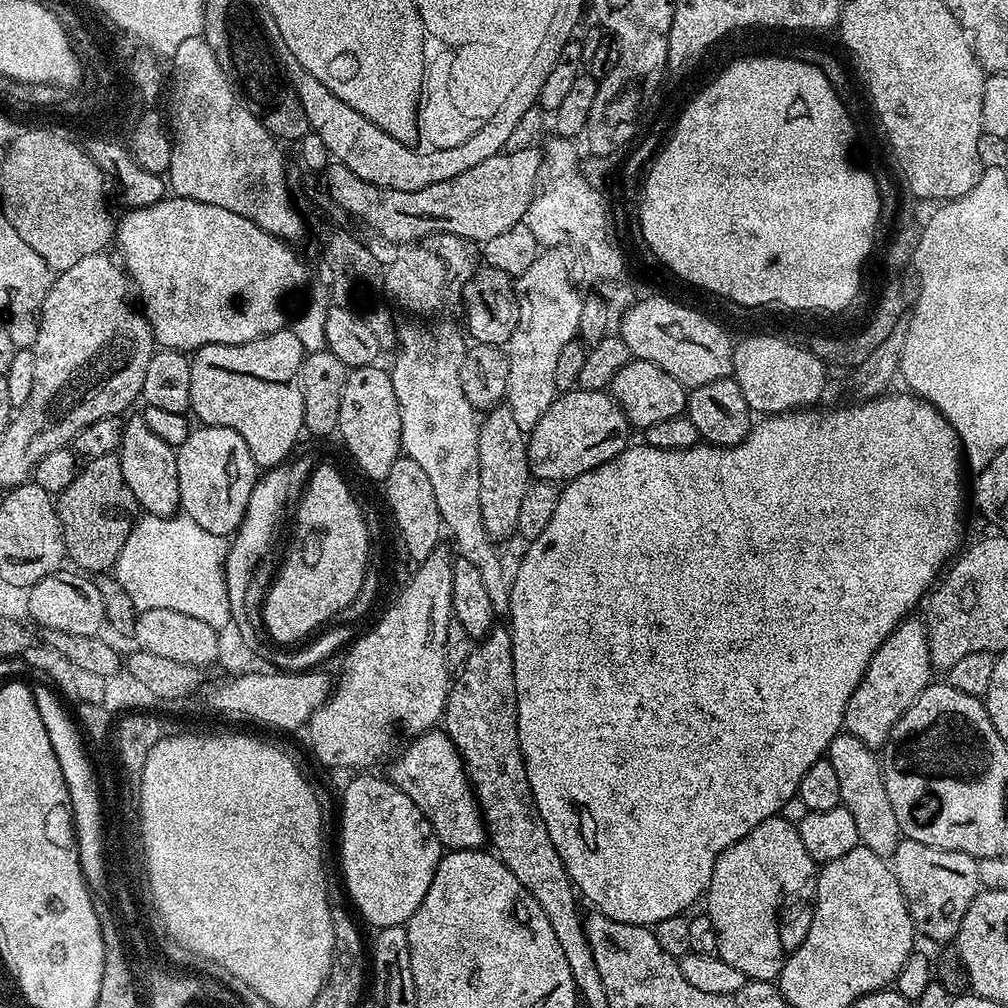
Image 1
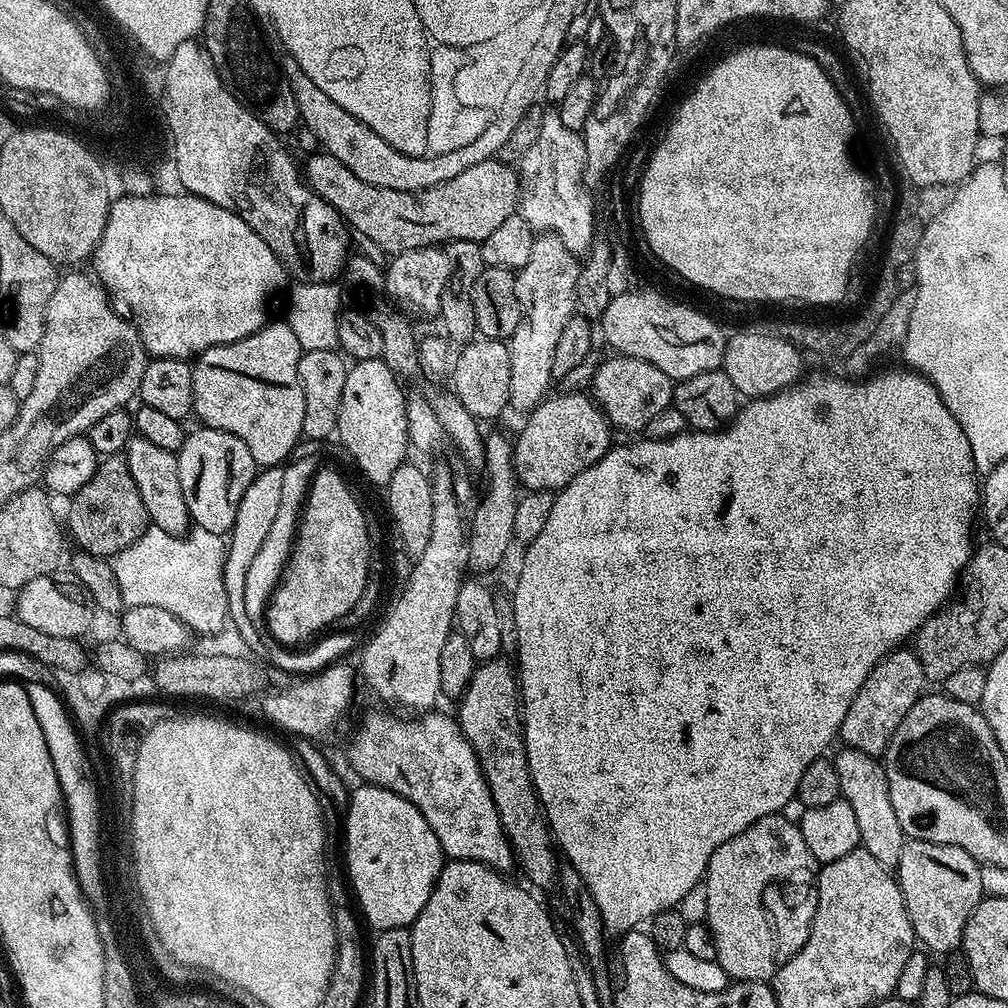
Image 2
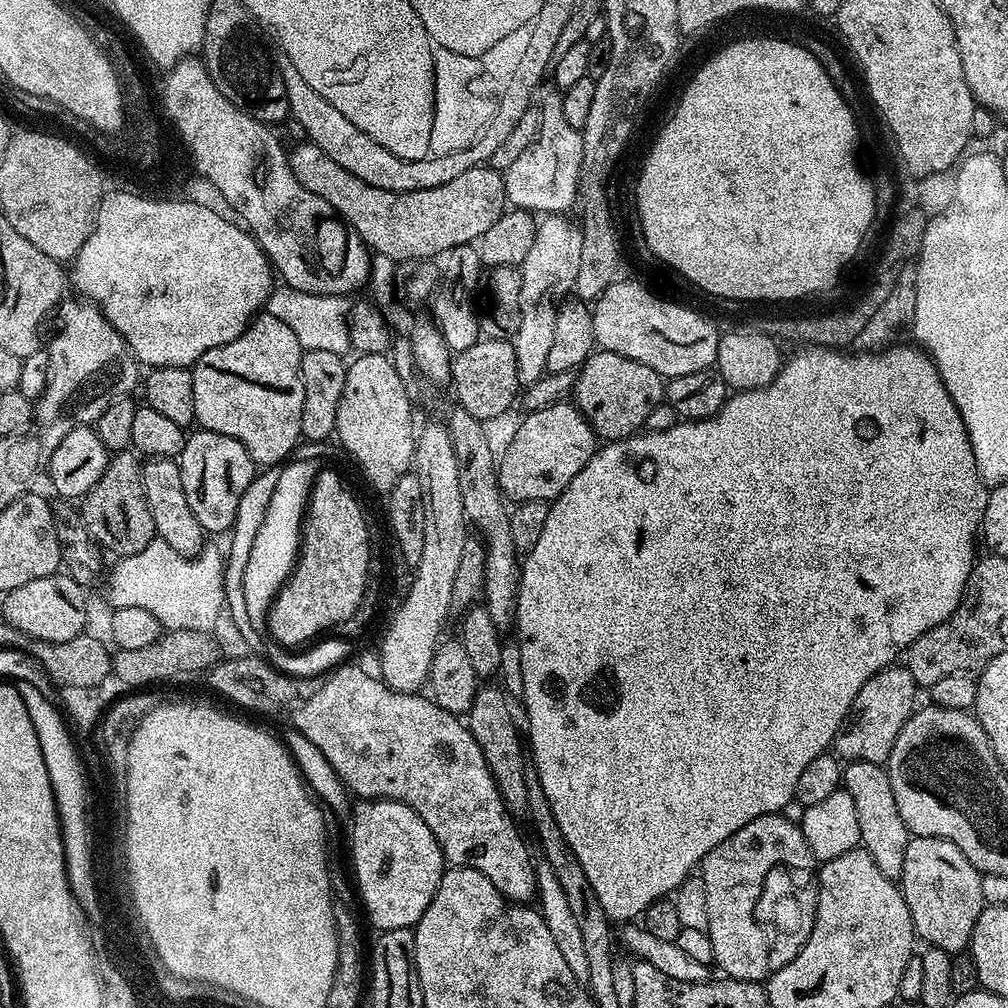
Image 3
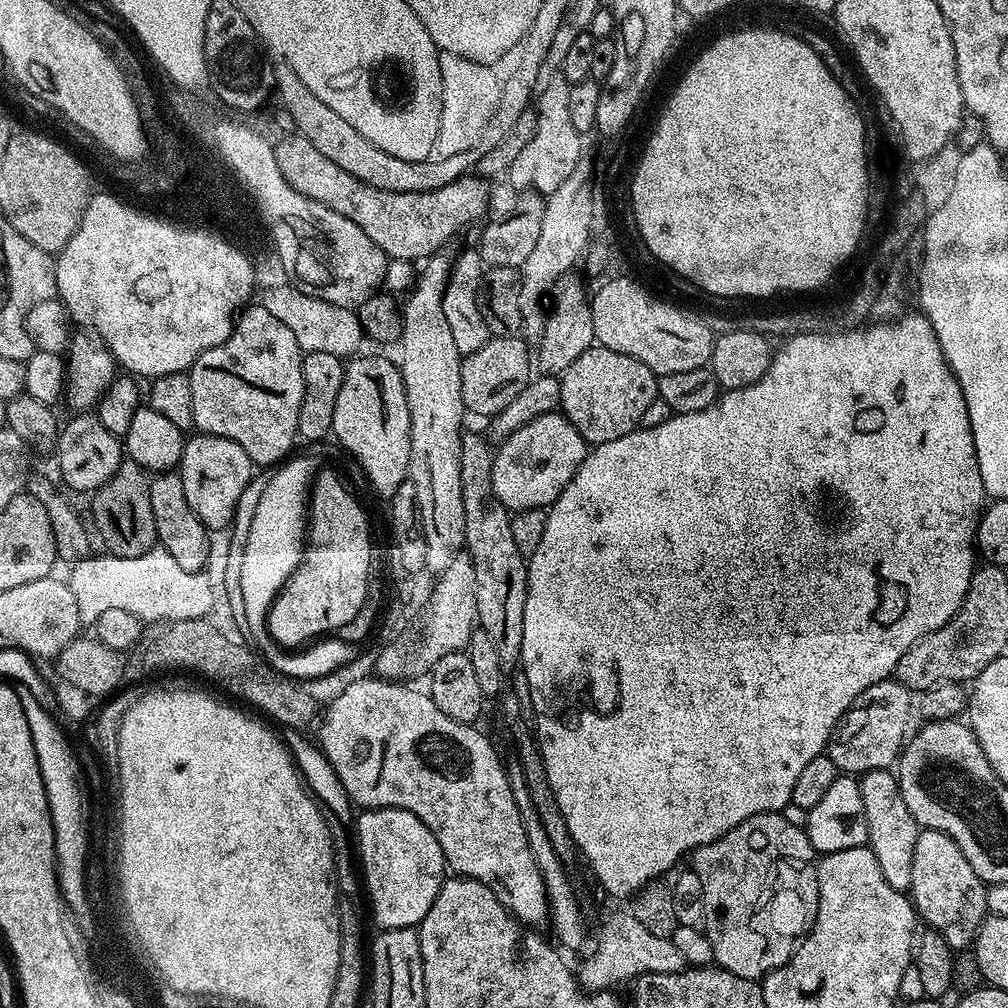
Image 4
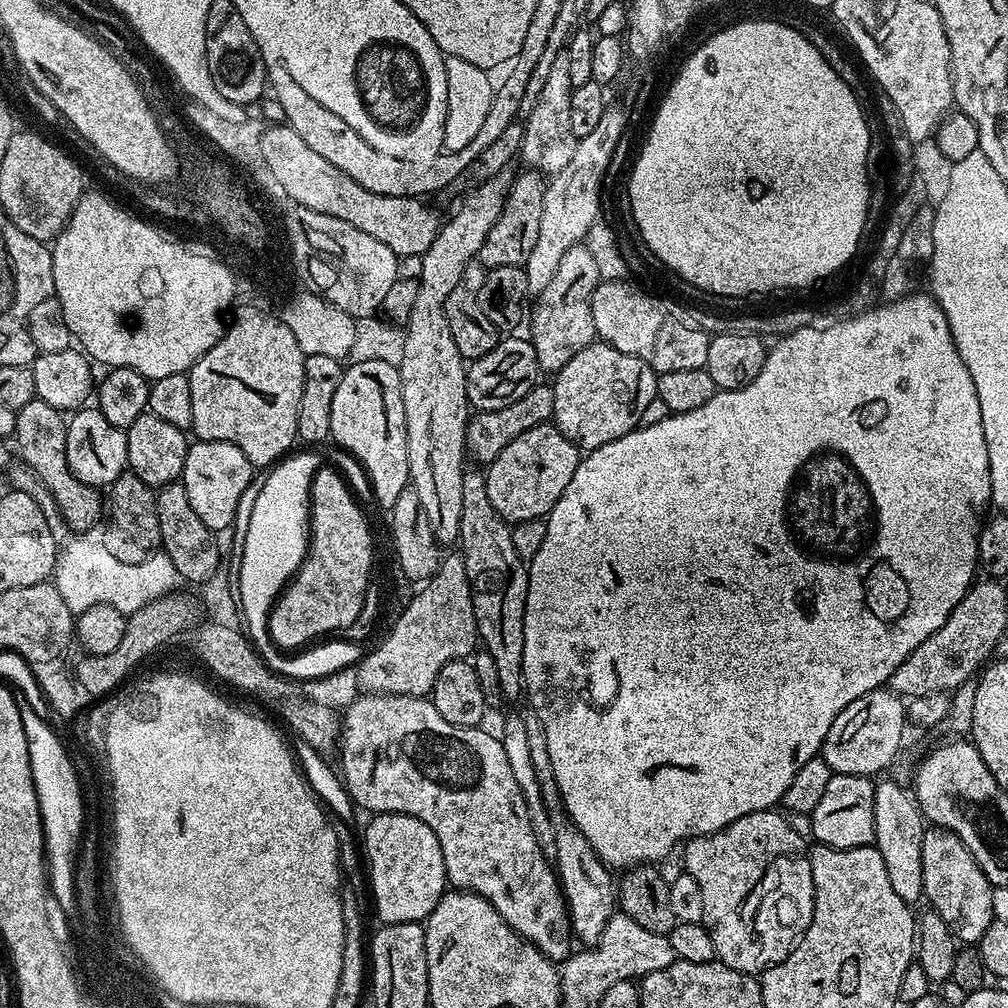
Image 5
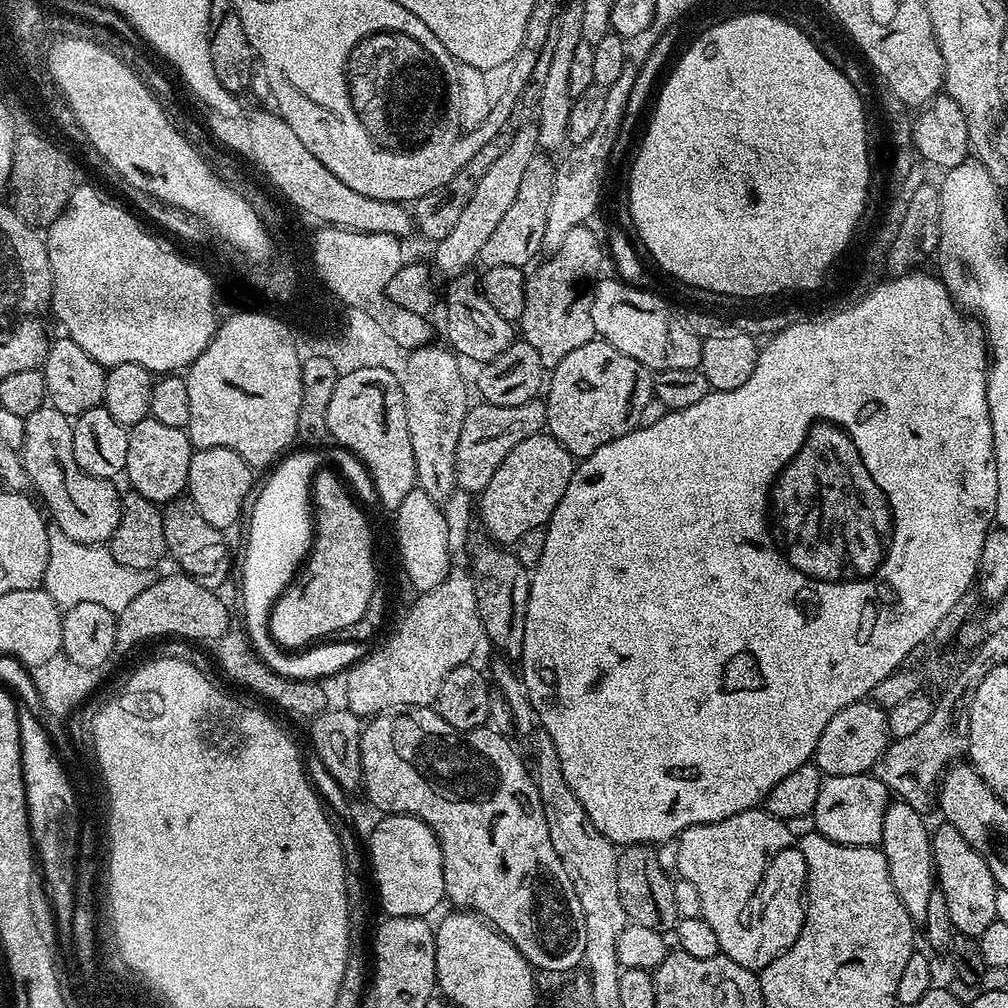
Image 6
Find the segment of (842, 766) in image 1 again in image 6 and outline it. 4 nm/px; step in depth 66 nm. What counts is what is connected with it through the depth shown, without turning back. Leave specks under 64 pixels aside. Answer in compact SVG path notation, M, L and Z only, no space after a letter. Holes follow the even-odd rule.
M903 802L889 803L884 821L879 847L884 853L890 882L894 882L894 890L898 898L902 898L902 906L906 906L906 914L910 914L913 925L922 926L926 922L927 906L934 893L934 877L936 867L932 861L932 837L930 828L924 825L925 817L914 811Z

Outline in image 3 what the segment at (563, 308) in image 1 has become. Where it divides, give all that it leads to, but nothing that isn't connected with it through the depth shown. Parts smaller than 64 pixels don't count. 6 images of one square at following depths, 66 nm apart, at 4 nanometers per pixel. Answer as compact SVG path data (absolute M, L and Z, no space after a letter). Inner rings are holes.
M564 214L545 215L536 225L536 233L526 258L518 266L522 274L522 318L518 322L518 334L512 337L511 342L514 358L518 360L518 378L524 386L538 382L548 372L556 311L573 291L578 266L581 265L581 229L575 223L572 225L568 219Z

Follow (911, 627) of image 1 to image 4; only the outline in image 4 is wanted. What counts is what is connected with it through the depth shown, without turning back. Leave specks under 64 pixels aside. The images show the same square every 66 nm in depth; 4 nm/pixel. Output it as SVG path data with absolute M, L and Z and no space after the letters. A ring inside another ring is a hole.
M889 678L862 690L828 739L827 756L844 774L863 774L879 768L891 769L899 761L909 735L908 719L914 716L914 696L905 684Z

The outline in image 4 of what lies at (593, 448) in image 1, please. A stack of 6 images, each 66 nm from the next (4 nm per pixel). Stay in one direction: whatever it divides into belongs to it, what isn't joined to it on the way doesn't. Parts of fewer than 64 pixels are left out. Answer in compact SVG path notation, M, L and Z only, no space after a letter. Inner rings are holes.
M559 410L526 422L526 426L503 437L501 444L504 445L497 447L493 455L493 486L498 501L512 514L551 508L590 451L582 434Z

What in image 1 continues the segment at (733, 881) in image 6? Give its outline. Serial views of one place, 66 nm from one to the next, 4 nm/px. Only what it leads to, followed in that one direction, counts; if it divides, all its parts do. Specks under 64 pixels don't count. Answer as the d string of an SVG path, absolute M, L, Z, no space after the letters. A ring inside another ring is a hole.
M780 814L758 822L758 826L750 830L750 834L738 838L734 846L717 856L706 893L706 914L710 922L714 922L714 930L718 934L716 955L722 958L722 962L730 962L730 966L742 970L748 980L779 981L780 971L786 959L780 937L780 913L786 902L799 897L796 895L807 884L809 887L813 883L817 872L816 861L810 858L810 854L806 854L806 846L802 846L799 827L786 822Z

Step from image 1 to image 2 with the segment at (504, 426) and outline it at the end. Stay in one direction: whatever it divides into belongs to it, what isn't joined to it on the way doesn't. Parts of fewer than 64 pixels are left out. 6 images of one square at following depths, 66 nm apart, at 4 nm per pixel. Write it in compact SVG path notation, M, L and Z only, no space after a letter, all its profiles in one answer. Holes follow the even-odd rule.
M488 432L485 439L484 493L476 508L466 534L466 564L476 572L488 572L495 564L504 560L508 547L513 547L514 510L522 492L516 479L515 464L512 461L513 441L500 432Z

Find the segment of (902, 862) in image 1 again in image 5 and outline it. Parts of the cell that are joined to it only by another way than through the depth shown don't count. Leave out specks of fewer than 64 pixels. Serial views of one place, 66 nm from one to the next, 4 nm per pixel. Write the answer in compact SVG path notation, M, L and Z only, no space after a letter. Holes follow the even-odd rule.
M925 827L922 838L922 886L923 899L929 900L931 911L942 916L946 926L964 946L979 945L982 934L992 925L994 919L994 885L974 862L970 850L949 828Z

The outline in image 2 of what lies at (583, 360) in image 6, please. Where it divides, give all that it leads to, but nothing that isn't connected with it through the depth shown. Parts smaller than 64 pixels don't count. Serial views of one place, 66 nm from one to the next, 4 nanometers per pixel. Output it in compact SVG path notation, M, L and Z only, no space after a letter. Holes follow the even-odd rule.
M609 355L609 360L600 360L592 379L590 395L607 416L613 429L621 428L624 432L643 433L646 422L654 418L654 414L662 414L662 410L672 407L672 389L674 382L658 366L650 366L650 362L642 362L633 356Z

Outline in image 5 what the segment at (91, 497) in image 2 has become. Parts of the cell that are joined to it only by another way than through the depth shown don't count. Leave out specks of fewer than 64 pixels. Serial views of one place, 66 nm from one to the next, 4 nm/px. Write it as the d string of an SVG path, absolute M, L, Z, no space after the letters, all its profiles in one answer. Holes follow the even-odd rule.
M126 470L111 485L112 509L107 509L106 523L103 525L102 543L118 562L146 562L160 548L160 531L158 530L158 510L156 509L156 492L149 484L144 484L130 470Z

